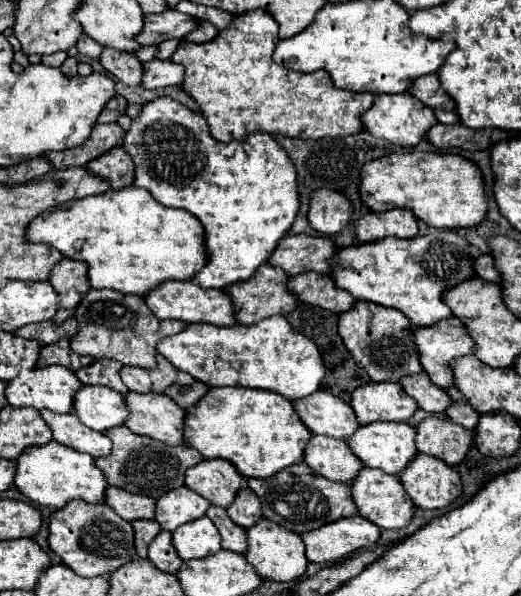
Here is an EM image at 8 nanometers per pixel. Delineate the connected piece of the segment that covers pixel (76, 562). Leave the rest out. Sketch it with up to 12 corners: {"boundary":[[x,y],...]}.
{"boundary":[[106,504],[50,514],[50,550],[78,576],[136,556],[134,532]]}

